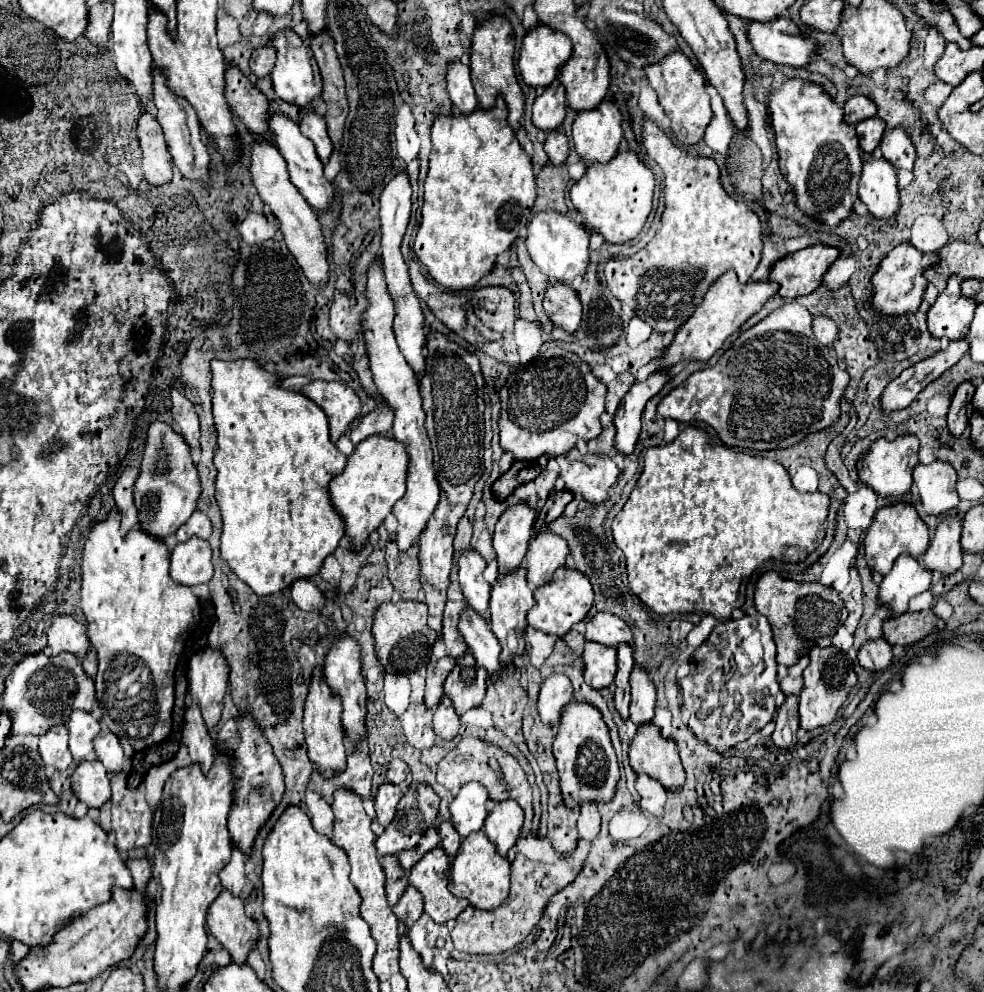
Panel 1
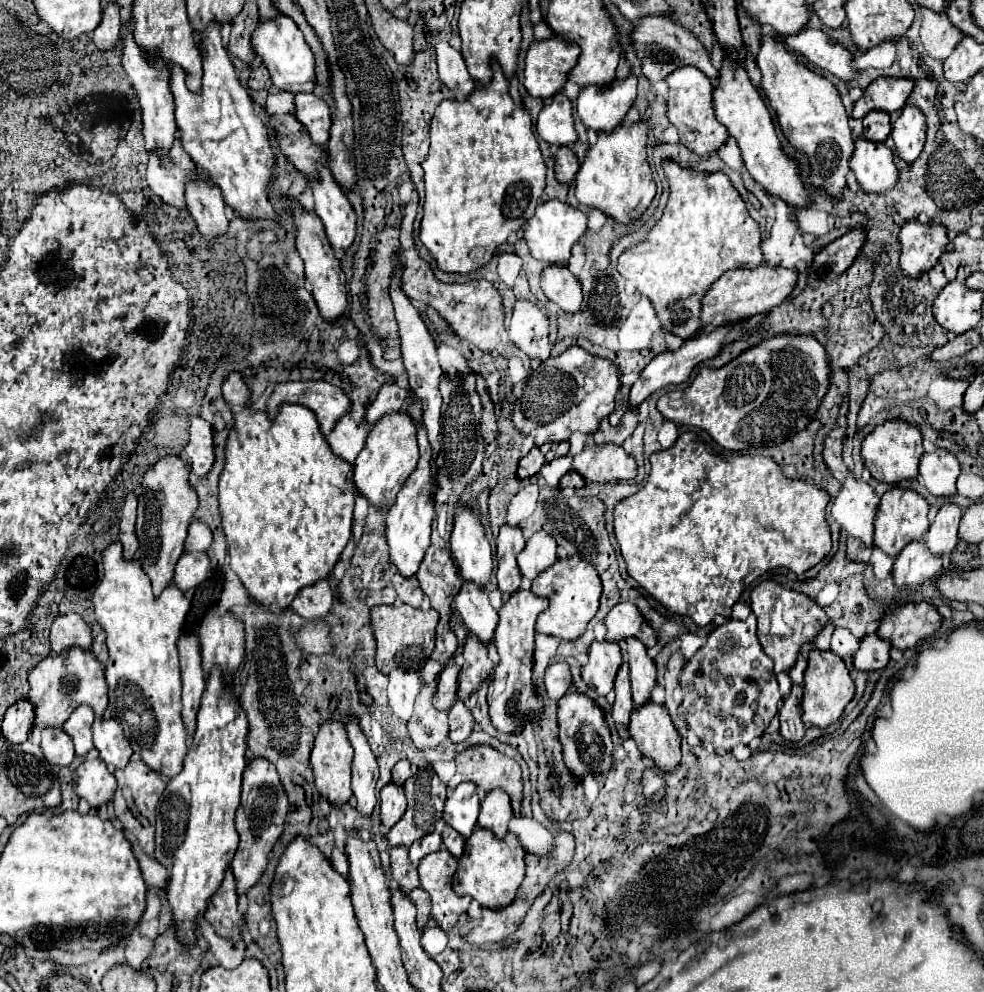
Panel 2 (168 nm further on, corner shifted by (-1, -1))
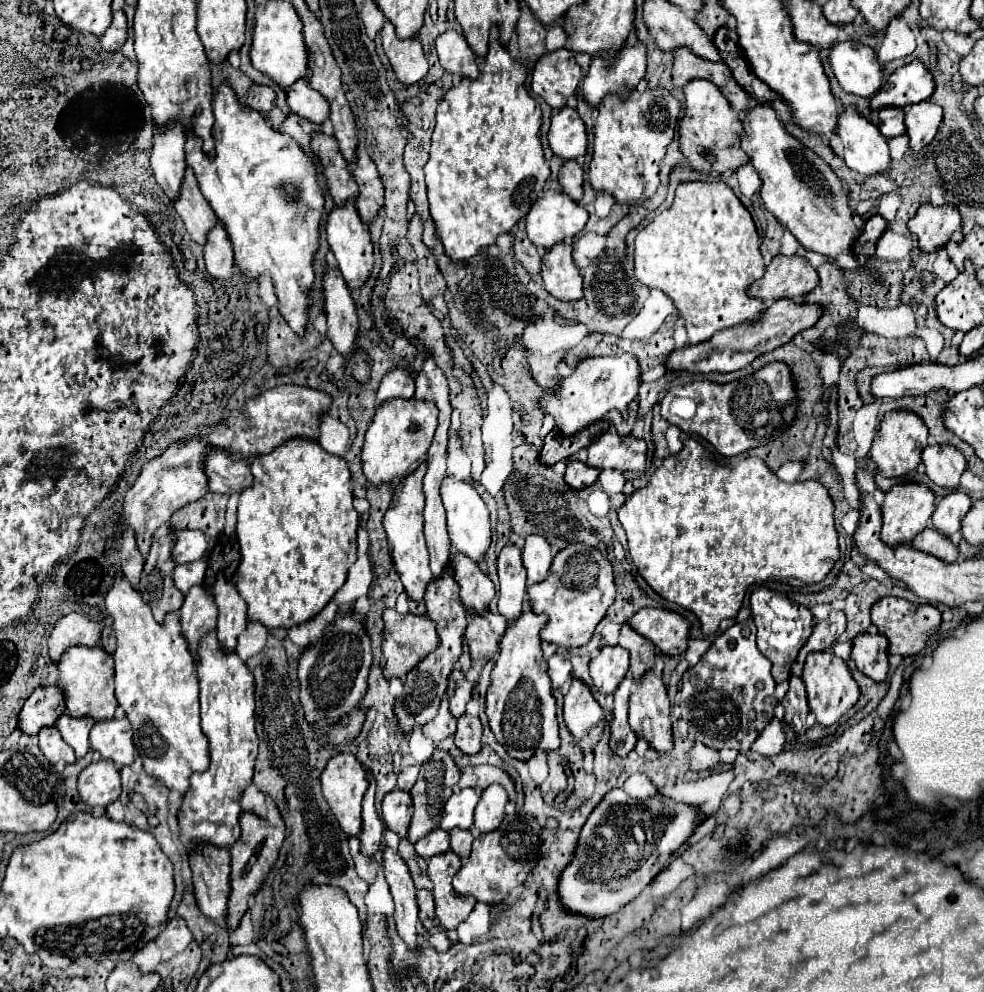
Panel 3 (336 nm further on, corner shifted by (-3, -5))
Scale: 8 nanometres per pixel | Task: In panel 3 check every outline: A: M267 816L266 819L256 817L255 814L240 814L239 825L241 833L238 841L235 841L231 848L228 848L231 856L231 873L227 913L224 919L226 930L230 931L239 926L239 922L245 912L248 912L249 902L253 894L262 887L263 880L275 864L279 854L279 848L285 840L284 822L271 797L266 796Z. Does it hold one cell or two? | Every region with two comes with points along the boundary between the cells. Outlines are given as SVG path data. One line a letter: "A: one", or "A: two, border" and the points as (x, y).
A: one

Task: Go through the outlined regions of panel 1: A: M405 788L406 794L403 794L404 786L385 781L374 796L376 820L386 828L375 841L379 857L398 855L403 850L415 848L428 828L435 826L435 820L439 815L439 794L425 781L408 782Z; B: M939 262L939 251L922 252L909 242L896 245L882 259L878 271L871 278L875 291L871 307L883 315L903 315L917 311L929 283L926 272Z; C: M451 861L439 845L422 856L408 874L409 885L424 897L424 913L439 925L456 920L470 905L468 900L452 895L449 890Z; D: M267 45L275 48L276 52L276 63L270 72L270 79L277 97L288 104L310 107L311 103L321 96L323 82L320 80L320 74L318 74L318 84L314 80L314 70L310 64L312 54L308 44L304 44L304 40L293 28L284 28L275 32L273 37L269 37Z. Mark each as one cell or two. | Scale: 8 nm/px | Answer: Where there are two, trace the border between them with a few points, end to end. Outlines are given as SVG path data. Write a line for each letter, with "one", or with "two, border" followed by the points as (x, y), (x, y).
A: two, border (403, 794), (397, 802), (395, 815), (386, 827)
B: one
C: one
D: one

